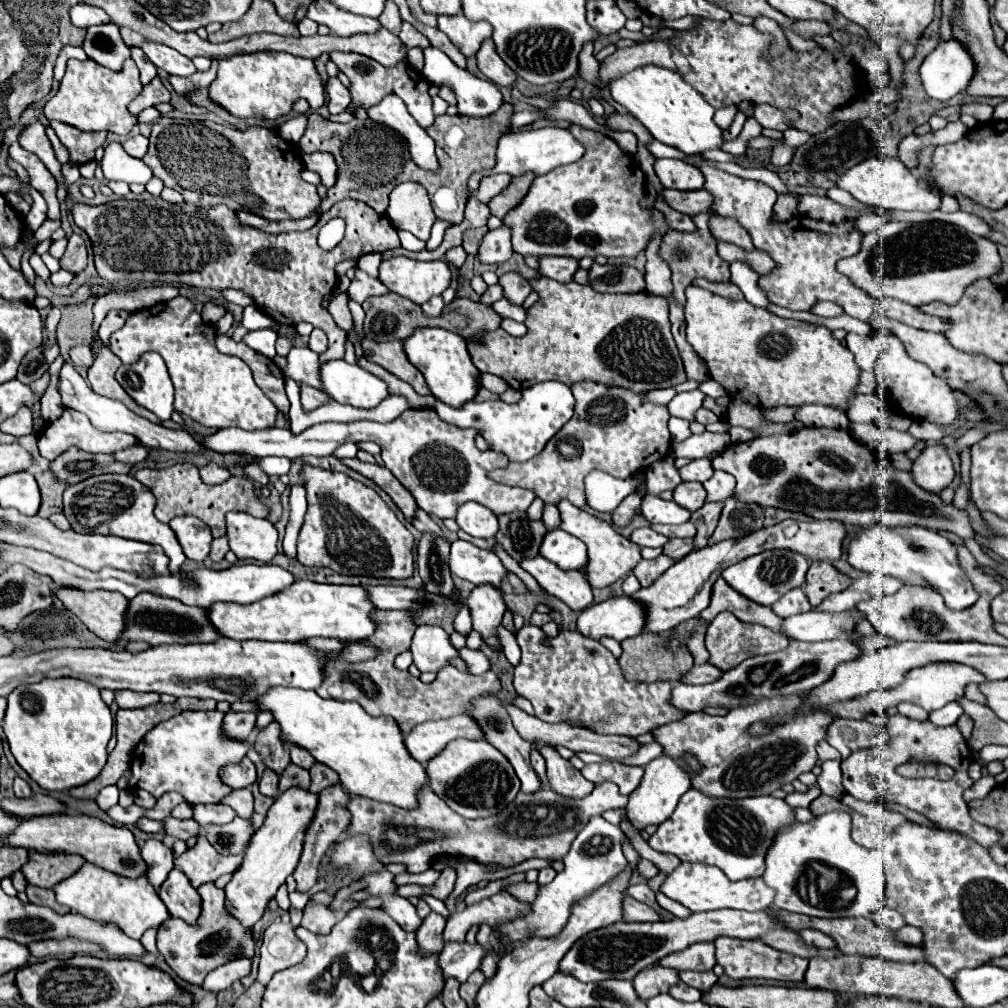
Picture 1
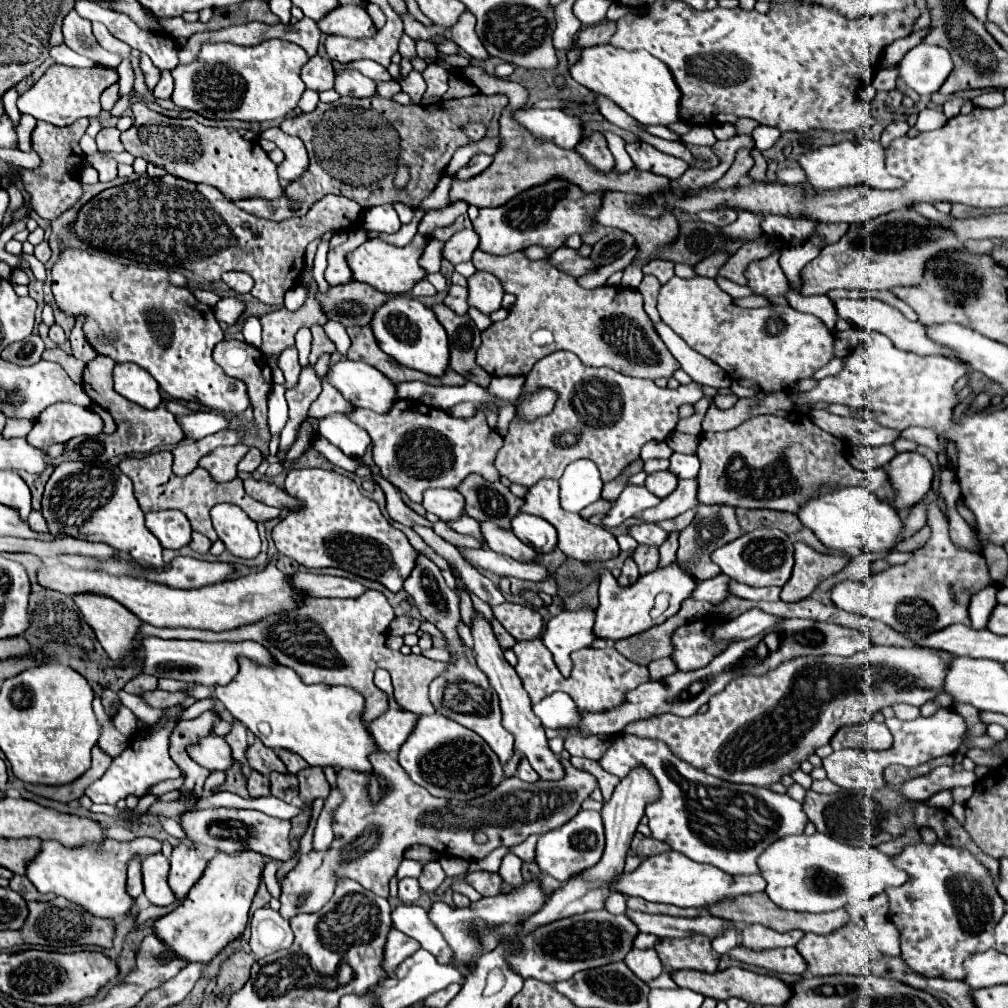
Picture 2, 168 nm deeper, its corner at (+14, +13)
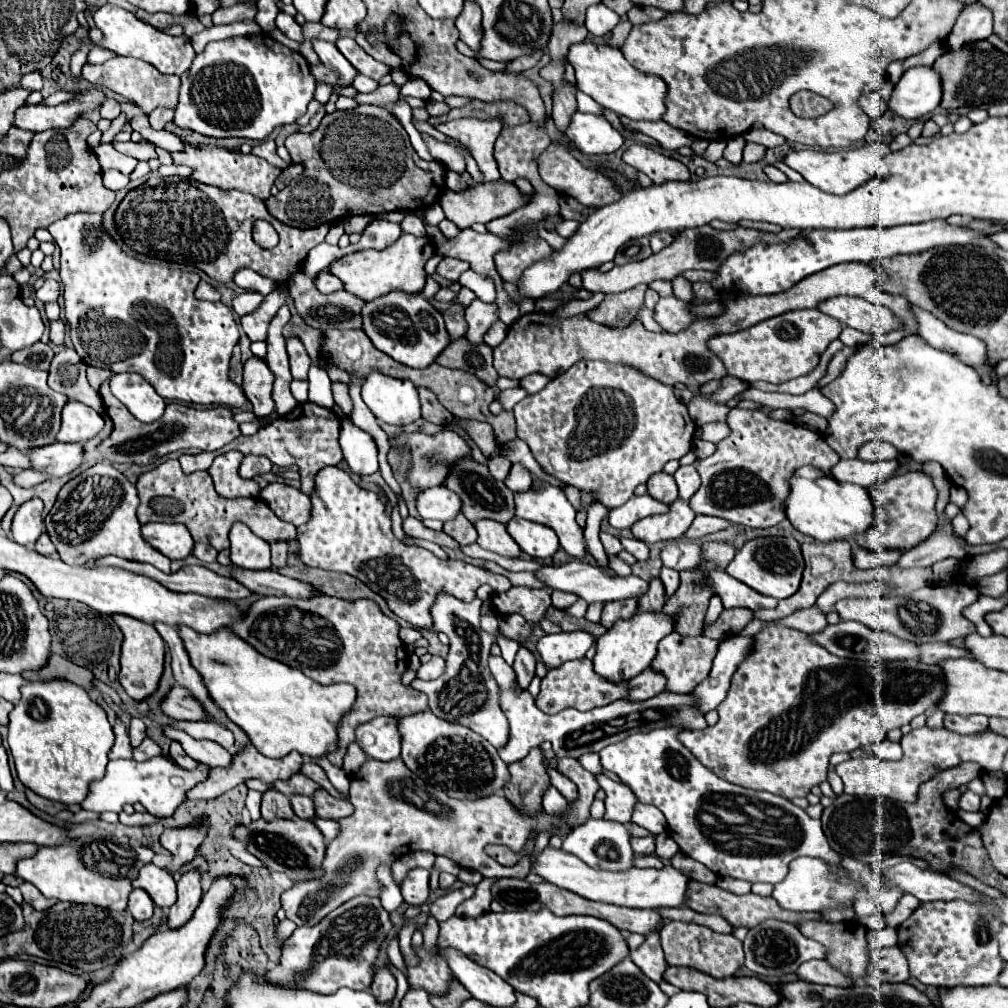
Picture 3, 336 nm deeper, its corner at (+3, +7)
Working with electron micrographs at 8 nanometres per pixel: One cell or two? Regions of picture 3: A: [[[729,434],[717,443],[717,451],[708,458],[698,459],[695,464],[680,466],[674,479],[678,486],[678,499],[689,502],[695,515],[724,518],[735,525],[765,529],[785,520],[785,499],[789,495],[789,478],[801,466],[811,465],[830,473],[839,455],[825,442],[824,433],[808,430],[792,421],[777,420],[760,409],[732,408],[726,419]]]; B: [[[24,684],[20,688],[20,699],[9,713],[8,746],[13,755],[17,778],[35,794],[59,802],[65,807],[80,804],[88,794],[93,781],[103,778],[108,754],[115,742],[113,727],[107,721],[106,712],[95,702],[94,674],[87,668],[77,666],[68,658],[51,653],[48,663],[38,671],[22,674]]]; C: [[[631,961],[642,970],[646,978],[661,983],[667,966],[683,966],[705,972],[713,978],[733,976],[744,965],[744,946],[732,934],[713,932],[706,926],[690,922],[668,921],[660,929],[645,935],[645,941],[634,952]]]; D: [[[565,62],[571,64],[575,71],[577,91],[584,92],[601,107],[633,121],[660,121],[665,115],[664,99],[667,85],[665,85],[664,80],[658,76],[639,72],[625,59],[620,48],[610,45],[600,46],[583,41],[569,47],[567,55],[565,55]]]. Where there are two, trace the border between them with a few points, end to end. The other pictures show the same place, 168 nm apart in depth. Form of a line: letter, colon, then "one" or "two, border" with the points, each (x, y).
A: two, border (695, 464), (700, 483), (688, 501)
B: two, border (24, 681), (67, 679), (72, 683), (80, 685), (92, 694)
C: two, border (660, 929), (660, 946), (667, 965)
D: one

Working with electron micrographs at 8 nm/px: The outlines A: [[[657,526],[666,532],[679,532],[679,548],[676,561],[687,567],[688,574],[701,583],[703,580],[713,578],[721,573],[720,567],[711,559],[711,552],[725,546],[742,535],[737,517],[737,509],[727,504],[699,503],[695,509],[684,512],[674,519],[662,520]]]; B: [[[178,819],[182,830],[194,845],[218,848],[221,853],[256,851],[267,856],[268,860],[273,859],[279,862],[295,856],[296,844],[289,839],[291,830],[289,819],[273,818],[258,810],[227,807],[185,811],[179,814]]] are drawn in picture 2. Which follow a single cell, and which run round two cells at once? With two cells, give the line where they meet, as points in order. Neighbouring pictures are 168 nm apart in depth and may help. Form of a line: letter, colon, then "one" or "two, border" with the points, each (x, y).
A: two, border (695, 508), (696, 515), (679, 533)
B: one

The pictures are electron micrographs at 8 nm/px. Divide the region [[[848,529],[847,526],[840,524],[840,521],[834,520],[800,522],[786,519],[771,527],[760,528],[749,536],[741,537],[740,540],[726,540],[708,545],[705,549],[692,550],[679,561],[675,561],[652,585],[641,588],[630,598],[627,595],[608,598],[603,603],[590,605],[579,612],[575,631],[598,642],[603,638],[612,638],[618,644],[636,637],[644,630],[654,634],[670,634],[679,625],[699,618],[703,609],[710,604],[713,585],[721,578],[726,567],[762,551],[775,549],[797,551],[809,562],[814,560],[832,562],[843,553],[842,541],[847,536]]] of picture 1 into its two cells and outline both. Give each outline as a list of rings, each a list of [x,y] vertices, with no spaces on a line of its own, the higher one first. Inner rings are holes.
[[[786,519],[771,527],[760,528],[751,535],[741,537],[740,540],[726,540],[715,545],[708,545],[705,549],[685,555],[670,566],[662,576],[648,588],[641,588],[631,595],[637,604],[643,607],[644,629],[654,634],[670,634],[672,630],[685,622],[699,618],[703,609],[710,604],[713,585],[721,578],[722,571],[734,563],[775,549],[790,549],[806,557],[809,562],[817,560],[832,562],[843,553],[842,541],[847,536],[848,527],[834,520],[813,520],[800,522]]]
[[[624,595],[608,598],[579,612],[577,633],[600,642],[612,638],[618,644],[644,631],[643,607]]]

